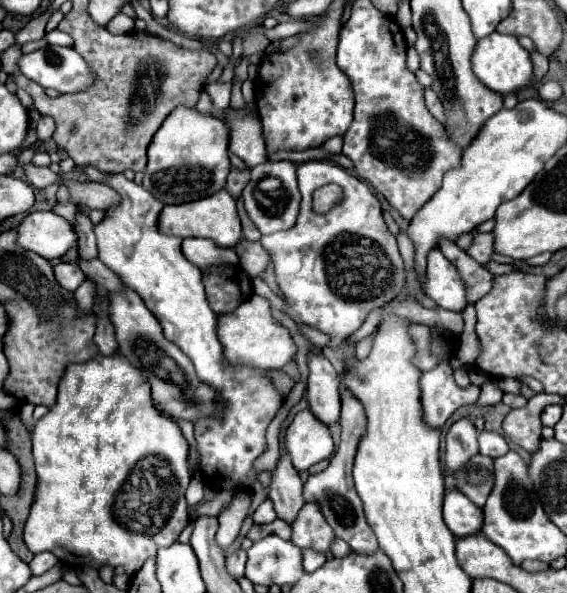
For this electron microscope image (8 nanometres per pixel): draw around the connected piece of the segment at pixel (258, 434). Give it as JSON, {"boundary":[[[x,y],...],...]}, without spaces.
{"boundary":[[[106,174],[102,178],[104,186],[110,186],[112,190],[118,192],[120,202],[110,206],[104,212],[104,220],[100,224],[94,226],[94,234],[98,238],[98,258],[102,262],[106,262],[106,266],[110,266],[110,270],[114,270],[128,288],[136,290],[140,294],[140,298],[144,300],[146,308],[158,318],[164,336],[174,342],[194,364],[196,374],[200,380],[208,382],[210,386],[214,386],[222,400],[226,402],[226,412],[224,416],[218,418],[202,418],[194,424],[194,436],[198,442],[198,452],[202,458],[202,470],[206,476],[216,478],[216,480],[228,480],[228,484],[218,484],[220,488],[238,492],[238,490],[246,490],[250,488],[250,484],[256,480],[256,474],[252,474],[252,462],[266,450],[266,428],[272,422],[272,418],[276,416],[276,412],[282,406],[282,396],[270,386],[270,378],[266,374],[266,370],[258,370],[258,368],[246,368],[246,366],[224,366],[226,358],[222,352],[222,346],[218,342],[216,336],[216,324],[218,318],[212,312],[212,308],[208,306],[208,298],[204,294],[204,286],[202,286],[202,276],[200,276],[200,268],[194,266],[192,262],[188,262],[182,256],[180,250],[180,238],[174,236],[164,236],[158,234],[158,214],[162,210],[162,202],[158,202],[148,190],[144,190],[142,186],[134,184],[132,180],[128,180],[124,174]]]}

